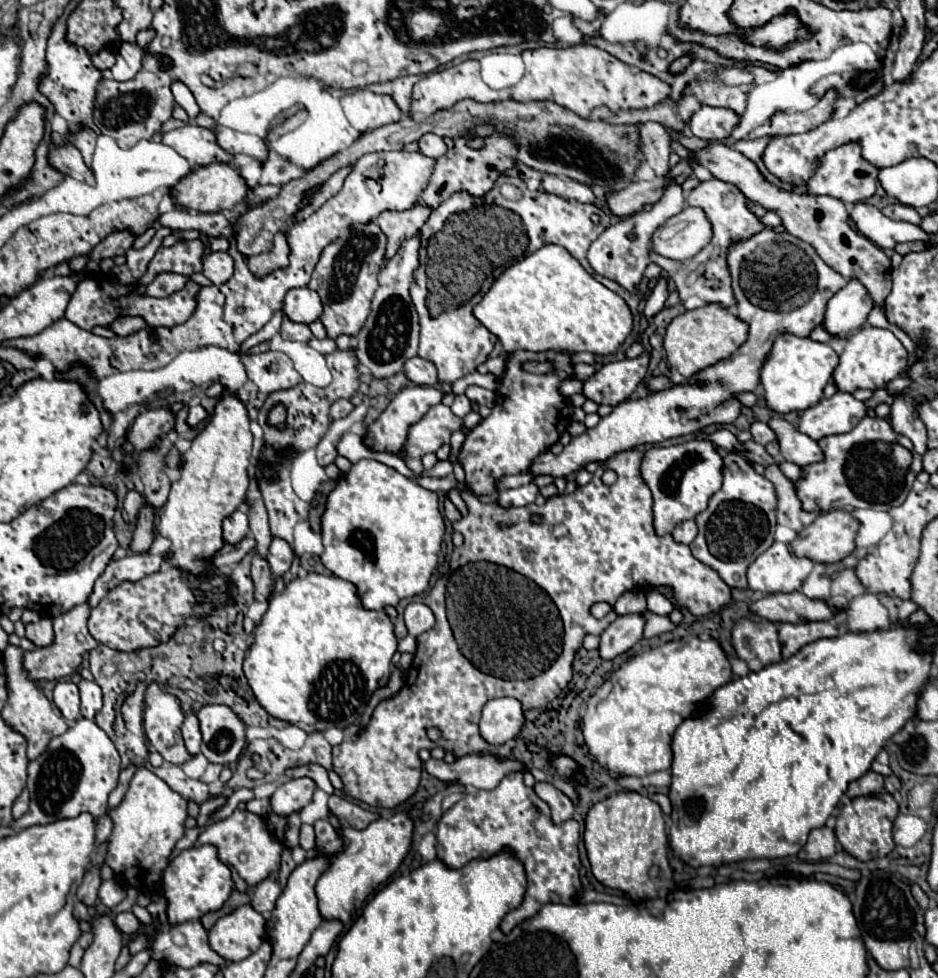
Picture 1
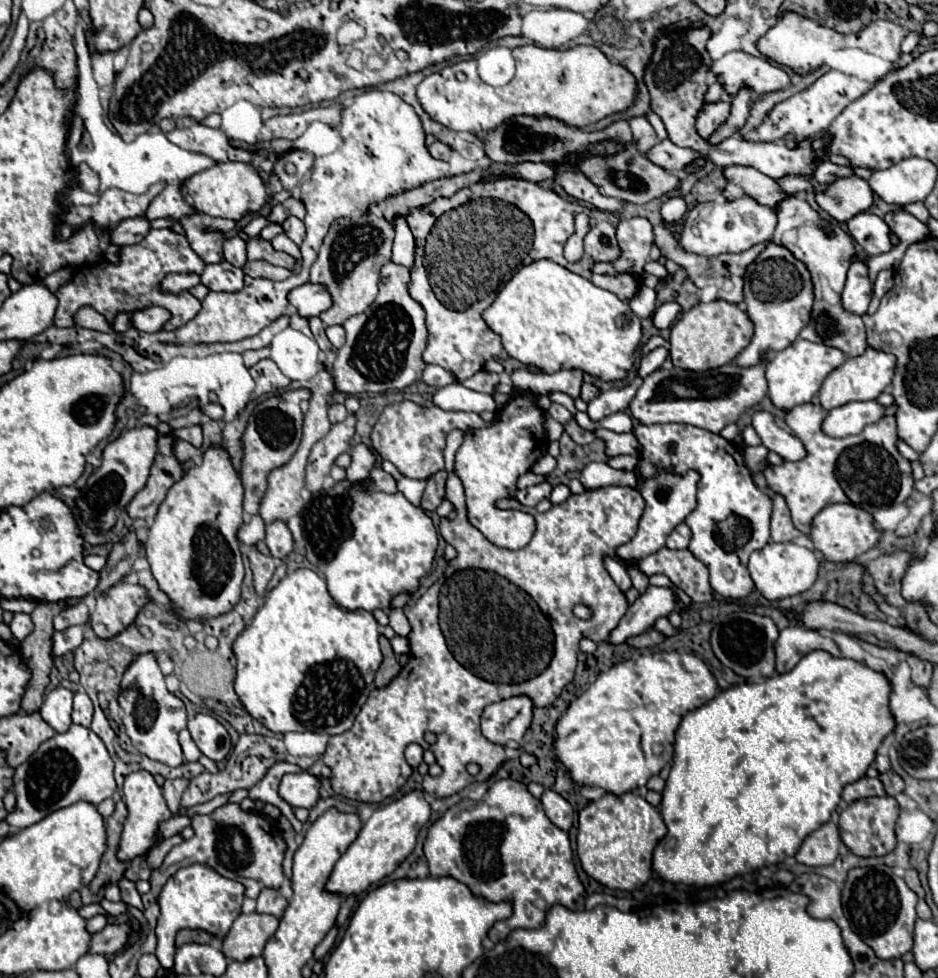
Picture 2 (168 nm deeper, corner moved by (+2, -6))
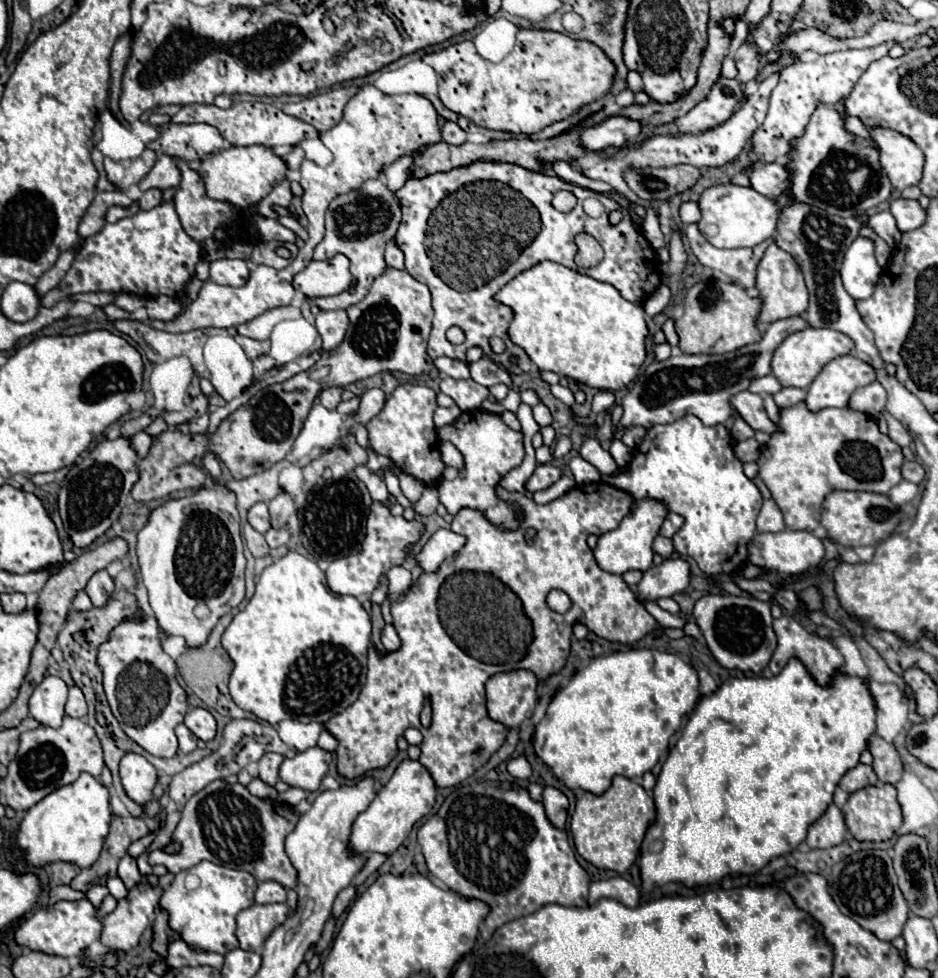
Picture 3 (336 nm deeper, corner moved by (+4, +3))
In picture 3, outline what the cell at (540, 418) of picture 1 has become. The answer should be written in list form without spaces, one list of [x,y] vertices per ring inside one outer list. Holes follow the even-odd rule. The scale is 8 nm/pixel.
[[[464,411],[452,425],[438,429],[438,435],[442,441],[454,443],[454,447],[464,457],[464,467],[460,469],[458,479],[442,481],[438,485],[440,503],[448,509],[448,513],[456,515],[460,509],[468,507],[468,509],[484,513],[484,517],[502,531],[518,529],[522,523],[520,507],[516,503],[498,499],[496,487],[510,469],[522,463],[522,457],[524,457],[522,437],[524,435],[504,425],[504,422],[496,415],[476,415],[476,411]]]

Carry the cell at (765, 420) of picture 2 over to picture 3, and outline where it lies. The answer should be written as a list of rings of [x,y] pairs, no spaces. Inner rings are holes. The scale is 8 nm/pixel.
[[[742,391],[736,397],[732,397],[732,405],[736,407],[736,411],[740,413],[740,417],[754,429],[754,431],[762,431],[762,433],[776,433],[780,431],[780,425],[774,423],[766,409],[764,403],[760,399],[760,395],[754,395],[750,391]]]

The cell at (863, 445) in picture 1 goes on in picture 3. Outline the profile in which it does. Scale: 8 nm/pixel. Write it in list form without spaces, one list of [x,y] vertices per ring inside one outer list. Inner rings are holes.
[[[804,401],[780,409],[780,431],[762,447],[760,479],[784,513],[788,529],[814,531],[820,525],[820,505],[836,489],[886,495],[902,481],[902,449],[878,429],[870,415],[844,409],[810,411]]]

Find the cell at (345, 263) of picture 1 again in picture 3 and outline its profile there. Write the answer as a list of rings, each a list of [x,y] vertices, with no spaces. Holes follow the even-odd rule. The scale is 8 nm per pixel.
[[[370,179],[368,183],[364,183],[360,189],[352,191],[352,193],[338,195],[328,207],[326,235],[324,235],[322,243],[330,243],[330,253],[334,253],[334,255],[342,253],[350,259],[354,293],[350,293],[350,289],[346,289],[340,295],[322,297],[322,299],[316,299],[314,303],[320,309],[330,307],[330,311],[348,309],[350,305],[360,303],[366,297],[366,293],[368,293],[370,285],[374,283],[374,279],[386,267],[384,247],[390,239],[394,239],[398,225],[400,225],[400,203],[398,203],[396,195],[392,195],[386,189],[386,185],[382,185],[378,179]]]

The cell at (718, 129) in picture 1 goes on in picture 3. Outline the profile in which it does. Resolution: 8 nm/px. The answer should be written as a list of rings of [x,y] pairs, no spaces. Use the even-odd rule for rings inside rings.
[[[720,77],[704,101],[690,109],[684,117],[676,119],[680,133],[704,133],[728,121],[742,99],[742,87],[736,79]]]

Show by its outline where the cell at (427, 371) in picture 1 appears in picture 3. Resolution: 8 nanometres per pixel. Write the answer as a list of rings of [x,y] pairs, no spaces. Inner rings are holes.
[[[438,357],[434,361],[436,369],[440,371],[440,375],[448,375],[448,377],[454,377],[454,379],[468,379],[470,373],[468,373],[468,365],[458,361],[458,359],[450,359],[450,357]]]

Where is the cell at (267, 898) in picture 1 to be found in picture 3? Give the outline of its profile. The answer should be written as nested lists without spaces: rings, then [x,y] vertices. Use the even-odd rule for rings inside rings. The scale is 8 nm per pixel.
[[[264,881],[258,883],[256,889],[256,903],[284,903],[286,901],[286,889],[276,881]]]

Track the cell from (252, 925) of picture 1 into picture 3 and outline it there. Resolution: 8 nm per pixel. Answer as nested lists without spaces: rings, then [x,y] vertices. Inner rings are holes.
[[[282,903],[252,905],[242,909],[236,917],[236,937],[240,941],[240,949],[260,951],[266,937],[286,919],[286,915],[288,907]]]

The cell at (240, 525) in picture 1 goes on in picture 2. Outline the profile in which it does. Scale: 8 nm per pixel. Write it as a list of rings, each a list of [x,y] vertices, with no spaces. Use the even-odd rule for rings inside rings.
[[[254,514],[250,516],[250,520],[246,520],[242,526],[240,526],[240,532],[238,532],[238,540],[246,546],[254,546],[256,542],[264,540],[264,520]]]

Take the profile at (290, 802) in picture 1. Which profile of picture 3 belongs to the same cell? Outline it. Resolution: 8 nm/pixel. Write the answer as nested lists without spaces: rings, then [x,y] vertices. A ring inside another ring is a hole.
[[[312,747],[284,761],[280,765],[280,779],[290,787],[298,787],[304,791],[316,791],[320,787],[322,777],[328,773],[330,761],[332,761],[330,753],[318,747]]]

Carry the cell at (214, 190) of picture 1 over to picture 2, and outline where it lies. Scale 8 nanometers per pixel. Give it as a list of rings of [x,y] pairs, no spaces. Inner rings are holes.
[[[220,162],[212,168],[194,174],[186,180],[186,192],[194,198],[194,208],[208,216],[242,220],[246,214],[256,214],[266,202],[270,202],[268,184],[262,180],[260,170],[244,162]]]

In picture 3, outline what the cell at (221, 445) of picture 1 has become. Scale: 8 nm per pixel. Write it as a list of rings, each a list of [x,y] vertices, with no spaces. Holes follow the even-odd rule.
[[[222,483],[200,489],[182,499],[170,499],[152,509],[148,523],[138,533],[136,545],[142,583],[150,597],[150,607],[158,625],[170,635],[182,635],[188,647],[200,647],[222,615],[238,607],[244,599],[244,545],[240,537],[240,515],[236,495]]]

